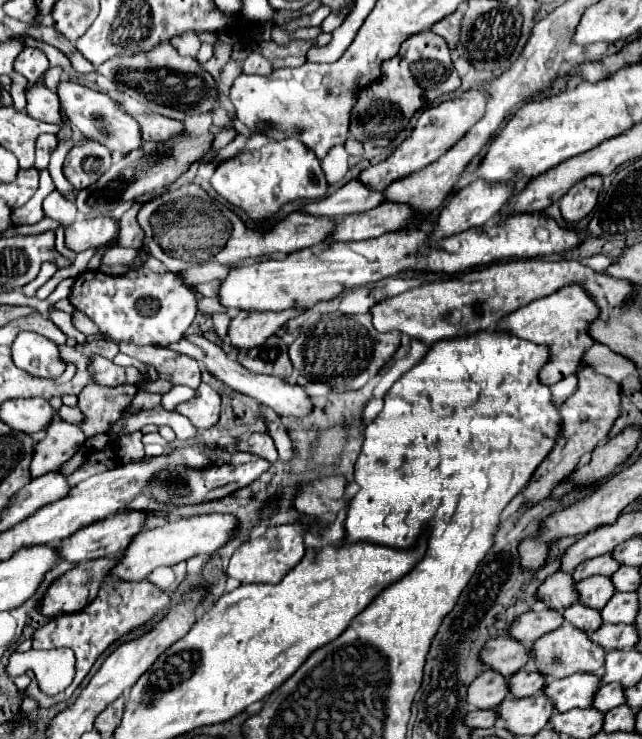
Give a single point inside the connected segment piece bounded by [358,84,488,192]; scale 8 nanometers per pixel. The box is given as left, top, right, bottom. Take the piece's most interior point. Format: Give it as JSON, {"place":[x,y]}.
{"place":[439,127]}

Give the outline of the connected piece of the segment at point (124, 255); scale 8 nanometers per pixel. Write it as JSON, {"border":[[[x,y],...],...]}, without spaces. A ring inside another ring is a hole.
{"border":[[[120,246],[110,248],[102,258],[102,262],[108,264],[108,266],[110,264],[130,264],[130,262],[136,262],[136,260],[138,260],[138,250],[122,250]]]}

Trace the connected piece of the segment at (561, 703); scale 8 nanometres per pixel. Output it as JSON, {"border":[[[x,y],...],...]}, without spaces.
{"border":[[[572,674],[570,678],[550,680],[544,694],[554,702],[556,712],[566,712],[572,708],[592,706],[596,690],[602,686],[602,678],[596,674]]]}

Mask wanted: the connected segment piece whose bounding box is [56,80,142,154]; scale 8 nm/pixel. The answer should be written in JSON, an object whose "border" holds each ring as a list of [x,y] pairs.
{"border":[[[60,82],[58,88],[56,88],[56,94],[60,98],[60,108],[62,112],[66,114],[66,118],[70,120],[70,124],[78,126],[82,136],[90,138],[90,140],[96,140],[96,142],[102,142],[108,150],[116,150],[116,152],[122,152],[122,154],[128,154],[130,150],[134,148],[140,148],[140,128],[138,128],[138,122],[134,118],[130,118],[118,104],[114,104],[106,94],[102,92],[96,92],[96,90],[90,90],[82,84],[76,84],[76,82]]]}

